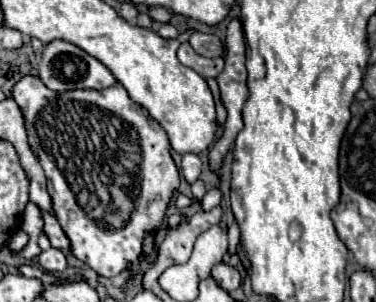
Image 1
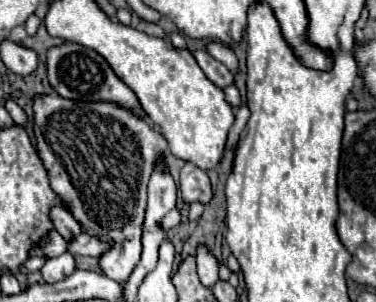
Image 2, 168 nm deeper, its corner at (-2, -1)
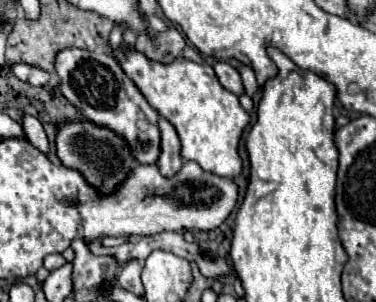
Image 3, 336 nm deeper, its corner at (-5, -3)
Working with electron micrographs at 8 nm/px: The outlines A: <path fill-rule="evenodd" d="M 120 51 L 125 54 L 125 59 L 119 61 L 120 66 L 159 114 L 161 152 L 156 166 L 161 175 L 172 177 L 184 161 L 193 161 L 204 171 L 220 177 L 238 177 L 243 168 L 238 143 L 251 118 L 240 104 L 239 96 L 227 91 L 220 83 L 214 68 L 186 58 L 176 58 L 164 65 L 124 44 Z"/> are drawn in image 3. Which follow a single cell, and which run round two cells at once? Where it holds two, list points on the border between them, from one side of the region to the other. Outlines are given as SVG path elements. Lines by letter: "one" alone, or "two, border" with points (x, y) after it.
A: two, border (159, 116), (163, 116), (175, 129), (180, 143), (180, 155), (184, 160)

